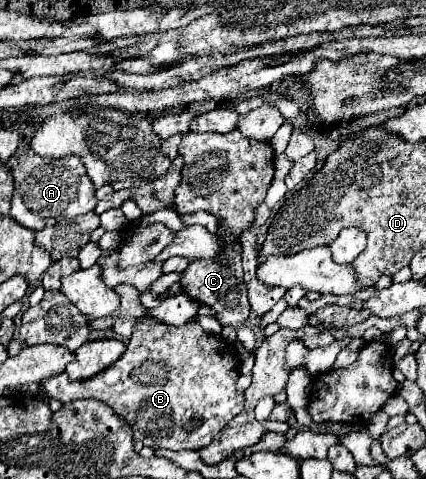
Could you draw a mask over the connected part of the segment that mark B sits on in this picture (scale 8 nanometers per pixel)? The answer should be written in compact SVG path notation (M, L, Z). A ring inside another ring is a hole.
M141 317L133 327L129 345L119 361L101 371L97 377L87 381L69 381L65 373L59 377L43 379L39 385L51 397L61 403L73 399L93 397L105 401L113 411L127 419L135 431L135 439L147 447L163 447L171 451L179 449L203 449L213 441L213 437L243 409L243 395L235 391L235 379L239 377L239 353L233 343L207 335L201 325L191 319L179 327L157 321L155 317Z

